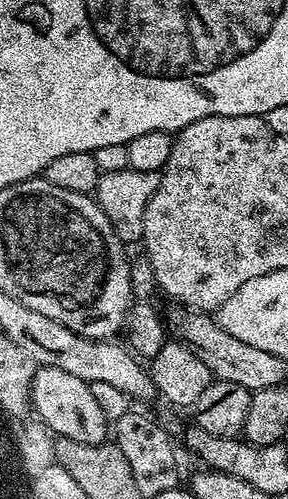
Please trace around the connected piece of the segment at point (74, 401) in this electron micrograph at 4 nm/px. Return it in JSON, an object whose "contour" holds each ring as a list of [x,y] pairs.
{"contour":[[[38,366],[33,378],[31,407],[34,412],[37,410],[37,419],[54,436],[71,441],[83,441],[83,445],[103,443],[110,438],[110,420],[105,418],[103,409],[99,409],[99,401],[95,401],[95,393],[91,393],[89,384],[75,377],[75,373]]]}

